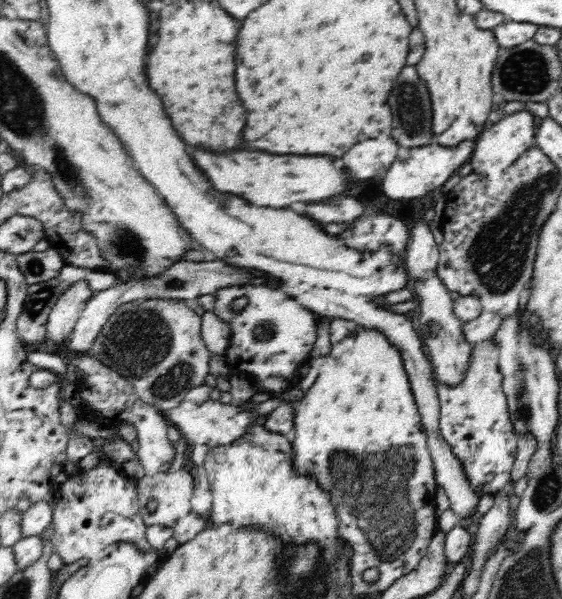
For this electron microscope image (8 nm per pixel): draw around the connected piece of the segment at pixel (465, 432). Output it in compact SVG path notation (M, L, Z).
M490 341L473 345L472 362L464 381L453 387L442 383L437 385L436 393L440 399L439 431L452 447L452 453L456 455L478 498L484 495L496 497L508 486L517 455L518 436L510 423L508 403L502 391L498 347Z

